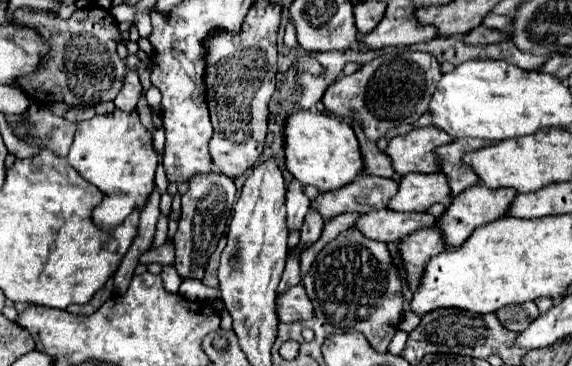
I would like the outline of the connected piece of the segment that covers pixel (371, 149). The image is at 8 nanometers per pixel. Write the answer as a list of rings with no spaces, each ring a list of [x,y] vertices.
[[[353,124],[353,130],[357,134],[359,140],[359,150],[363,152],[363,172],[371,174],[371,176],[381,176],[381,178],[391,178],[395,172],[391,168],[391,160],[375,146],[375,142],[367,140],[367,136],[363,134],[359,124]]]

